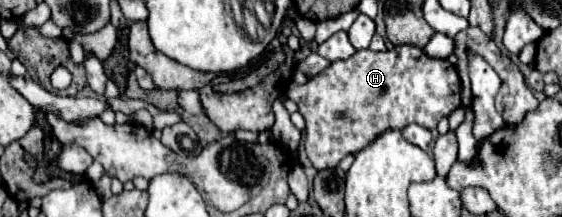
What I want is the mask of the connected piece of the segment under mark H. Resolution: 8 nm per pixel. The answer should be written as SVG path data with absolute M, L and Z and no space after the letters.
M401 44L393 50L374 52L359 50L347 60L333 62L327 70L313 76L307 84L289 84L287 96L299 104L299 112L307 122L305 152L317 170L335 168L345 154L355 154L371 144L379 134L387 130L401 130L415 122L427 130L437 128L443 116L449 116L461 106L461 78L449 60L427 58L421 48L411 44Z

